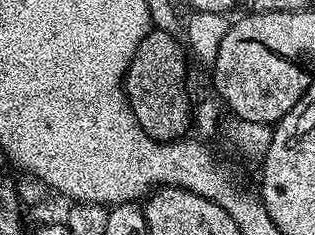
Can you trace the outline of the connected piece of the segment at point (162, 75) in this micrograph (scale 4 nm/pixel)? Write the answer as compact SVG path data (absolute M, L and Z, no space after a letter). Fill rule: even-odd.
M147 31L142 37L140 46L136 46L136 54L132 54L132 62L126 71L124 81L126 97L136 114L136 122L140 122L140 126L146 131L147 137L151 141L173 142L180 140L189 133L186 131L191 131L192 128L192 100L190 104L190 92L186 89L188 52L183 41L181 39L178 41L178 39L179 37L172 32Z

